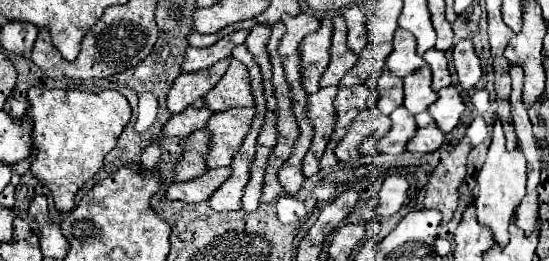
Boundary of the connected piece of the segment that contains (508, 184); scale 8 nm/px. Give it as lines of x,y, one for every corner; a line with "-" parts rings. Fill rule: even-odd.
494,118
494,132
492,132
492,144
488,148
486,162
482,170
478,172
478,196
476,196
476,214
478,220
484,226
490,226
494,234
494,242
508,244
508,224
514,208
520,204
520,200
526,194
526,158
516,146
514,150
506,148
504,132
500,118

